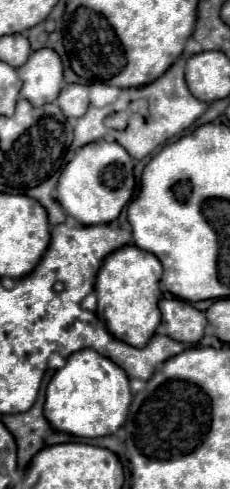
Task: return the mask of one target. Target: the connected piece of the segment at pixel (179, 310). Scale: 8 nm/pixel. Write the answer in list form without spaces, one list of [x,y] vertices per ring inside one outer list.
[[[164,299],[158,303],[166,335],[180,343],[198,343],[204,335],[206,315],[182,299]]]

